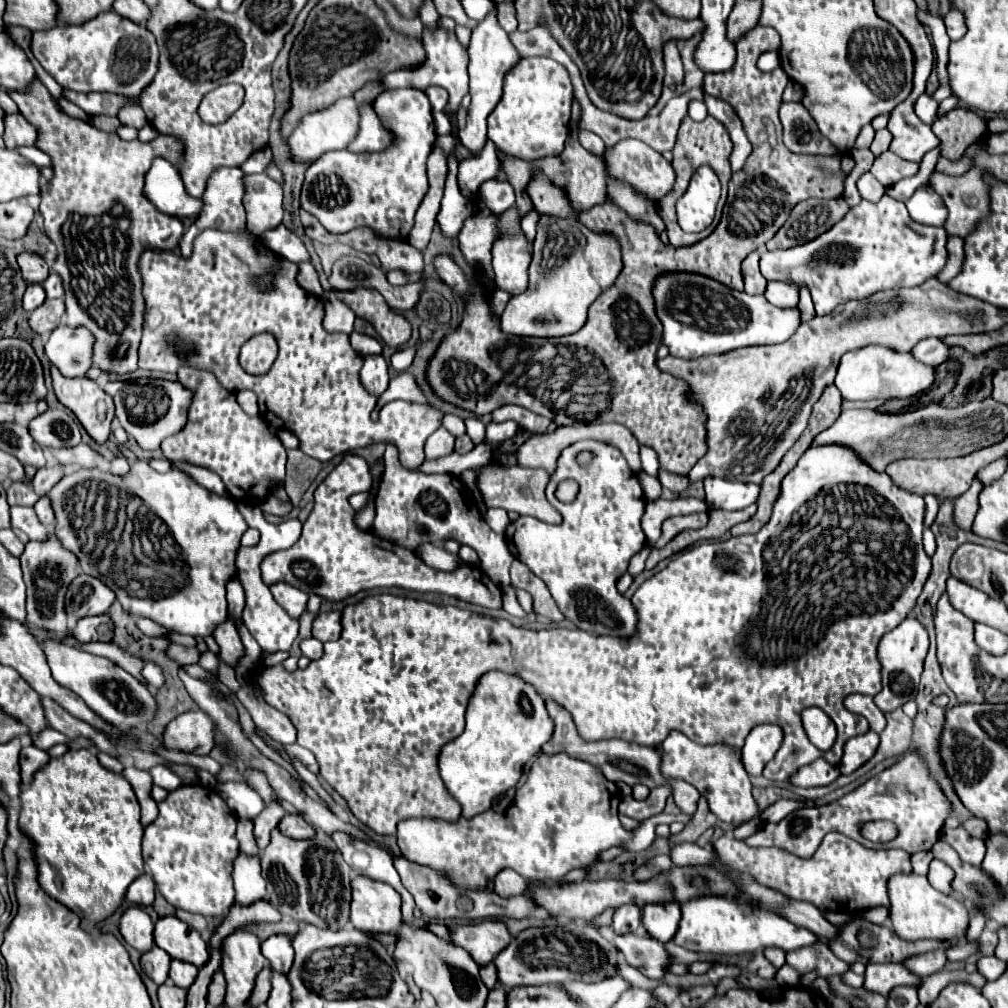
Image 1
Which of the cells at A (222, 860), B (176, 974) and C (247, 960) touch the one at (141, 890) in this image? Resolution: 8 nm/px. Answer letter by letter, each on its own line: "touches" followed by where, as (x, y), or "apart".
A: touches (152, 879)
B: apart
C: apart

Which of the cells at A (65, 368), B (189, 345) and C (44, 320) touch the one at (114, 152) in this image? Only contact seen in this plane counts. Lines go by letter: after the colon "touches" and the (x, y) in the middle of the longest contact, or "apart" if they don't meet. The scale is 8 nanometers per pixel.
A: touches (89, 332)
B: touches (144, 297)
C: touches (64, 310)

